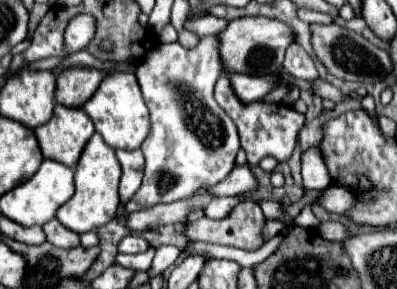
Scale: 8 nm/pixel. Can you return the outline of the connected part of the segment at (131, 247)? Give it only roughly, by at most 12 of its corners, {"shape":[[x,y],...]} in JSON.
{"shape":[[127,235],[119,253],[145,253],[149,243],[139,235]]}

